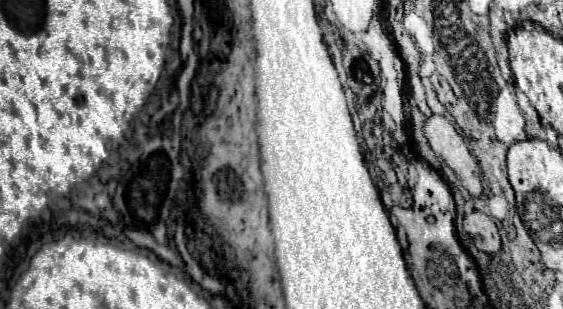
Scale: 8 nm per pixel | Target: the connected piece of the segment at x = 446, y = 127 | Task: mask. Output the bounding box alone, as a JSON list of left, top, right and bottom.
[423,116,481,196]

